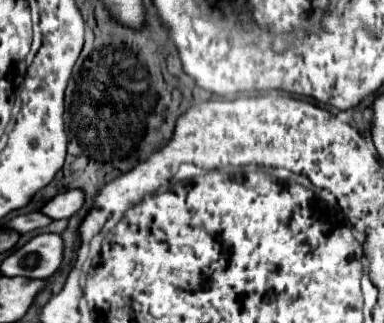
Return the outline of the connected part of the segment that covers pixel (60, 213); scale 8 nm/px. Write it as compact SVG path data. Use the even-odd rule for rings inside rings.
M64 191L52 197L40 209L40 213L44 213L50 219L70 219L70 215L74 215L82 207L82 203L84 203L82 191Z

